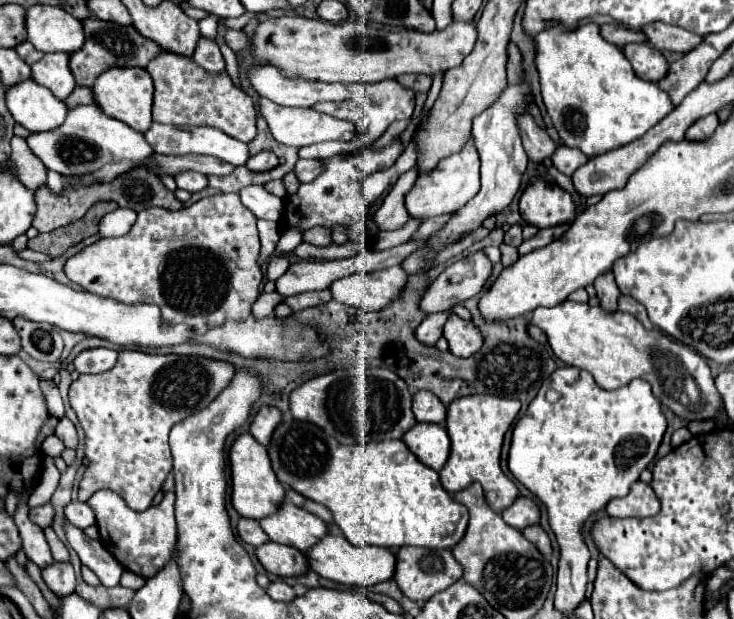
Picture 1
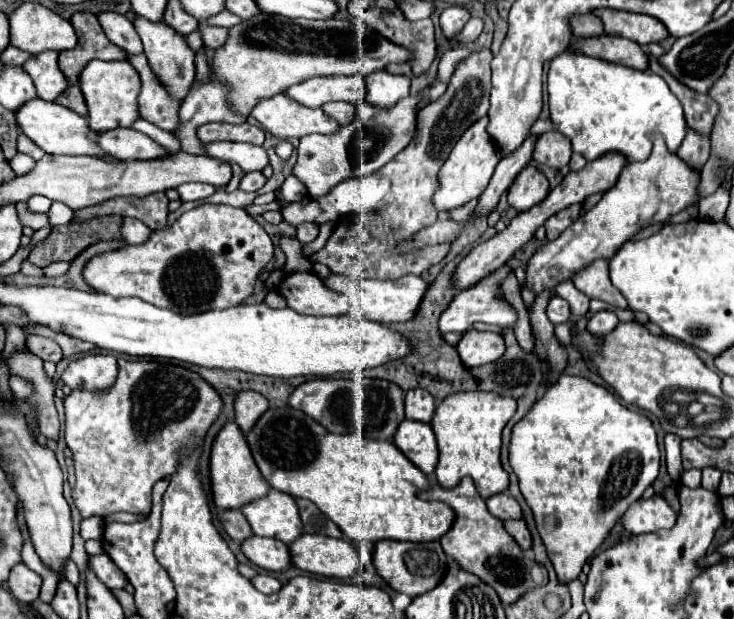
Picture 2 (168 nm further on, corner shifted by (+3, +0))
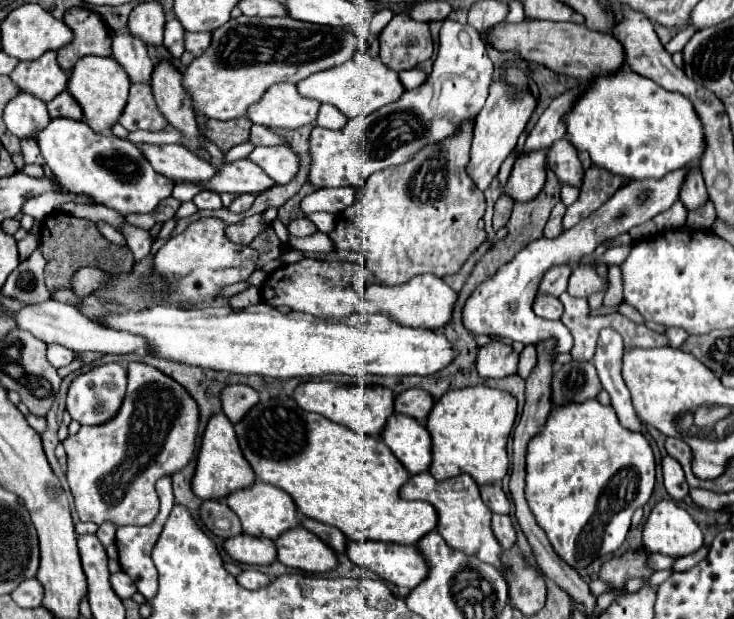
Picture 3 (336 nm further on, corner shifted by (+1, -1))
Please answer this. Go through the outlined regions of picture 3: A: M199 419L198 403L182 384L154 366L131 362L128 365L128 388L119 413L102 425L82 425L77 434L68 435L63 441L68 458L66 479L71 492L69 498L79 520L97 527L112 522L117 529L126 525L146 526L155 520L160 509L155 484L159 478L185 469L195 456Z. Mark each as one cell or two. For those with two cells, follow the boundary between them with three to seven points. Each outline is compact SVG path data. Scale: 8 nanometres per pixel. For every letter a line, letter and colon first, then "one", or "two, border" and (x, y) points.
A: one

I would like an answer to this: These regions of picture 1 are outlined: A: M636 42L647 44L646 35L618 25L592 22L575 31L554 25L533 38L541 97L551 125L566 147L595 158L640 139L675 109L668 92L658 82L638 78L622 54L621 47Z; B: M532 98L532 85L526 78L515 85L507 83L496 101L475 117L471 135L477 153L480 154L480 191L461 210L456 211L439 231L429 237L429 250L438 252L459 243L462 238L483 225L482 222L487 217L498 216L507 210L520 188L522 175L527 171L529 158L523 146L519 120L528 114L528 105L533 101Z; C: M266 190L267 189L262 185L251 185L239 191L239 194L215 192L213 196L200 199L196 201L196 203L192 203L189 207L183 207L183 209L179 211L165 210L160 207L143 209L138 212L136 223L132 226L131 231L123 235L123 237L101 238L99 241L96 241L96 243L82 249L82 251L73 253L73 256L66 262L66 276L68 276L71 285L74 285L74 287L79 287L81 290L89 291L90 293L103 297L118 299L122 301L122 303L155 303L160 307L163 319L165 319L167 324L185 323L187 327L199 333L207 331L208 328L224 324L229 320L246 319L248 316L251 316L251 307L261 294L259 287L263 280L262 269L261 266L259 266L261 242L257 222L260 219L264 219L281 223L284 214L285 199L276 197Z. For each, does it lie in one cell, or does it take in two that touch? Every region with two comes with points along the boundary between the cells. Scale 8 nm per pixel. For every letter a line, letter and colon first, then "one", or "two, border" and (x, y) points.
A: two, border (599, 25), (599, 34), (607, 42), (612, 42), (620, 48)
B: one
C: two, border (239, 194), (240, 201), (258, 219)

